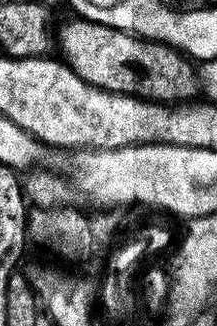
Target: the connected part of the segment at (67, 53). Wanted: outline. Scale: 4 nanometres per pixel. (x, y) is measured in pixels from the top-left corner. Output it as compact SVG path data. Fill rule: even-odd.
M74 19L67 21L57 29L57 49L60 49L62 60L73 72L91 85L99 89L107 89L113 93L131 94L140 99L150 99L162 103L187 103L198 98L201 93L201 77L190 60L174 45L161 41L152 41L134 33L127 33L124 29L114 29L96 21Z

